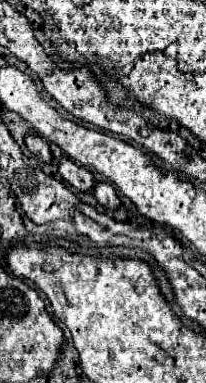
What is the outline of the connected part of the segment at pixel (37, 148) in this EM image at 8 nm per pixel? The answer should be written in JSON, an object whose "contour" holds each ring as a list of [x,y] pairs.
{"contour":[[[26,136],[26,146],[28,146],[28,150],[30,150],[38,160],[42,160],[44,164],[52,164],[52,162],[54,162],[54,158],[52,158],[52,154],[50,154],[48,142],[42,140],[40,136]]]}

